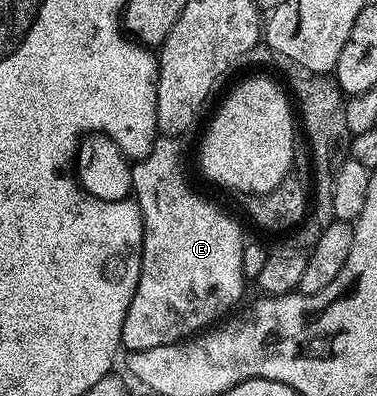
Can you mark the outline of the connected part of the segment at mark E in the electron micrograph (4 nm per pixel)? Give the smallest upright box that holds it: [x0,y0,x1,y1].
[120,138,246,352]

